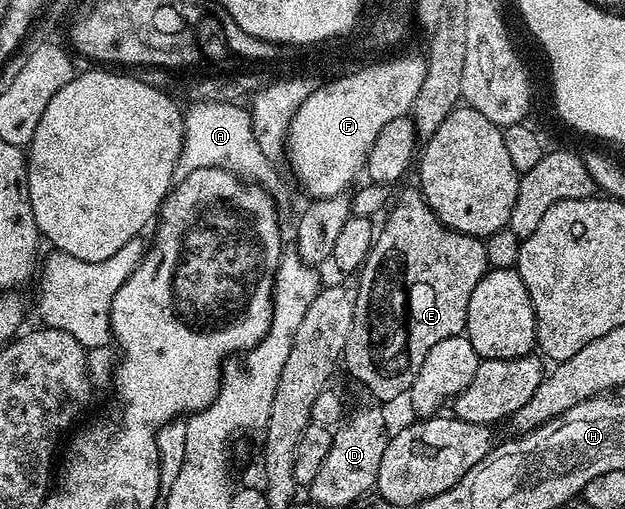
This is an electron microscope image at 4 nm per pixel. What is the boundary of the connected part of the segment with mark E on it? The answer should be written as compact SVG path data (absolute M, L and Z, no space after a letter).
M421 191L406 192L396 200L385 213L386 221L377 229L374 245L360 269L362 277L357 277L354 324L344 353L347 370L378 400L390 400L401 392L403 395L416 378L428 350L432 350L436 342L444 342L444 338L465 333L468 298L472 298L476 282L488 271L485 243L479 237L449 228L432 211Z

